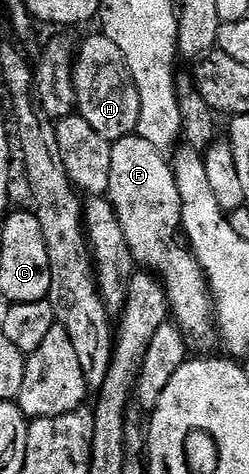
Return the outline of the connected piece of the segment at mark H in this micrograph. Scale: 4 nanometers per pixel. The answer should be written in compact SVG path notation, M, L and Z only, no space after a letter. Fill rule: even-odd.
M96 35L85 38L83 45L81 41L78 46L75 59L75 104L78 116L83 117L85 123L89 123L89 127L93 127L93 131L97 131L97 135L101 135L106 141L120 141L138 130L141 119L141 95L137 95L137 87L125 63L125 55L121 55L121 50L118 49L117 43L113 43L113 39Z

